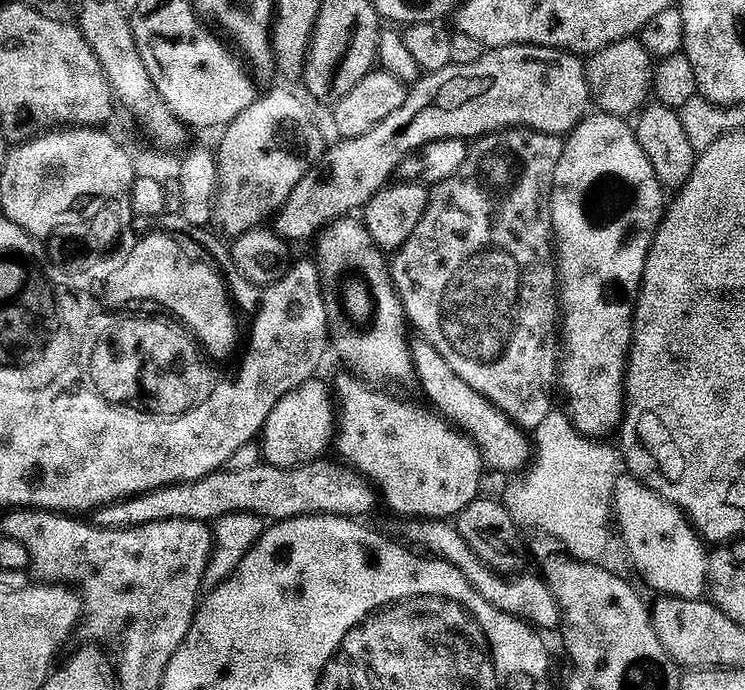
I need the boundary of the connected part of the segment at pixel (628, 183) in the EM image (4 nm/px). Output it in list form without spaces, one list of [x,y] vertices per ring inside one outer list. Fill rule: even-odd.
[[[594,114],[581,121],[564,140],[564,153],[554,170],[552,179],[552,231],[554,233],[554,256],[558,261],[558,299],[562,309],[562,359],[558,373],[558,384],[562,396],[568,399],[567,411],[572,423],[589,438],[608,438],[622,424],[622,413],[626,408],[626,369],[632,347],[632,321],[634,319],[634,297],[639,293],[640,283],[644,281],[644,267],[652,249],[656,232],[666,211],[665,189],[660,187],[654,174],[654,166],[650,166],[650,158],[638,142],[633,125],[627,119],[607,114]]]

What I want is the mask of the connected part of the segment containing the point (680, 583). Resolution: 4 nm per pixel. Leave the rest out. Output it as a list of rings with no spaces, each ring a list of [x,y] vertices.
[[[621,475],[617,479],[612,499],[615,523],[620,523],[624,544],[645,582],[657,588],[657,593],[674,600],[695,602],[702,599],[704,591],[710,588],[710,556],[704,553],[705,541],[688,517],[657,494],[655,487],[647,488],[632,476]]]

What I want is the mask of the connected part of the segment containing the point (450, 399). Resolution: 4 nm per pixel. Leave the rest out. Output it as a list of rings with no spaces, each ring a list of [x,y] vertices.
[[[413,339],[411,350],[415,379],[417,381],[420,379],[425,394],[437,404],[435,407],[437,409],[444,408],[440,409],[443,415],[453,421],[462,419],[464,412],[468,412],[468,424],[472,427],[470,429],[471,435],[490,453],[491,463],[493,460],[504,472],[518,467],[520,464],[519,452],[524,448],[525,433],[517,428],[507,416],[494,408],[485,396],[478,395],[474,389],[466,386],[466,382],[462,382],[462,378],[458,378],[454,374],[454,370],[450,370],[446,358],[442,358],[442,354],[438,354],[438,350],[434,350],[434,346],[430,346],[427,340]]]

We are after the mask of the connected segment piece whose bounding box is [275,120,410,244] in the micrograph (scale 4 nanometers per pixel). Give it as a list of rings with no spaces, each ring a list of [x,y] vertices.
[[[390,121],[378,122],[370,134],[362,138],[350,138],[331,147],[326,156],[326,165],[320,177],[314,180],[311,175],[304,176],[298,182],[290,198],[279,209],[276,220],[276,232],[292,244],[303,240],[311,241],[325,226],[363,209],[389,183],[388,180],[409,159],[409,152],[400,152],[400,128]]]

